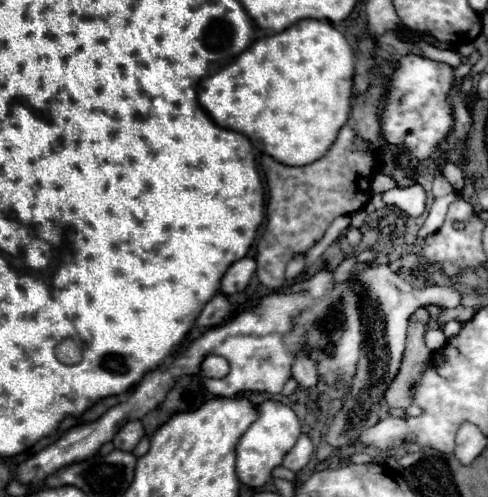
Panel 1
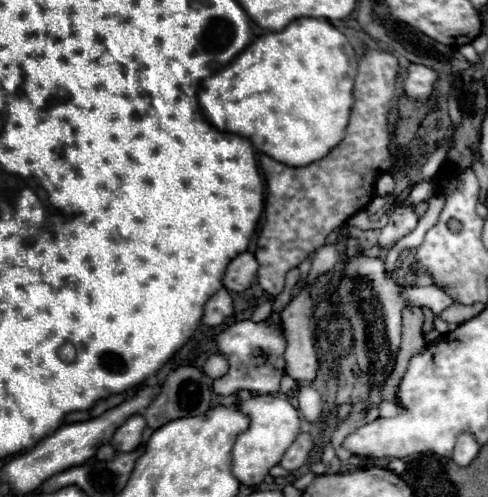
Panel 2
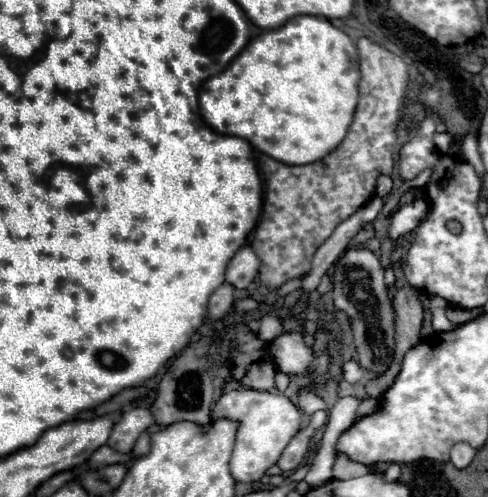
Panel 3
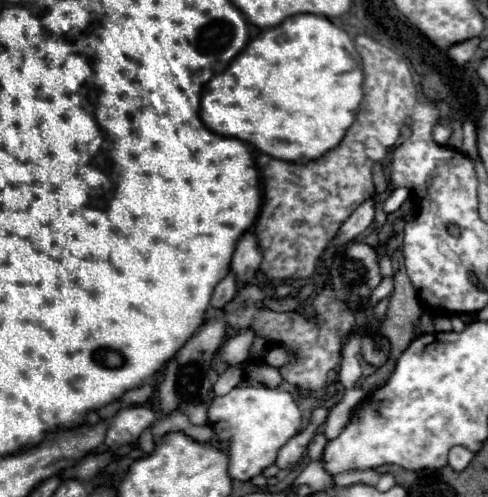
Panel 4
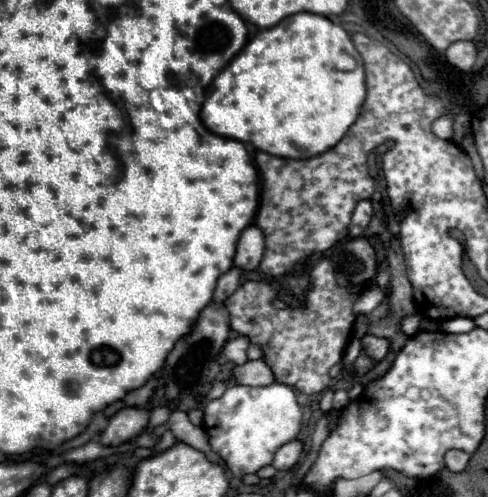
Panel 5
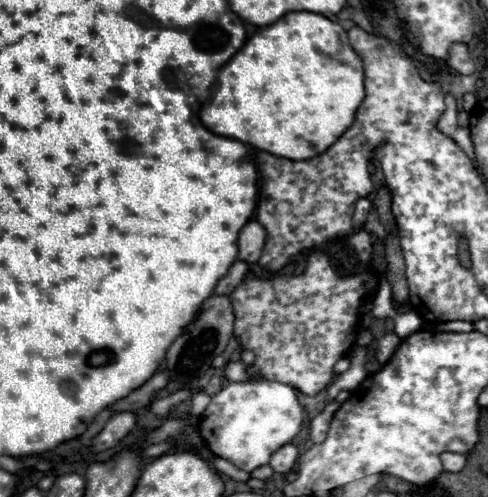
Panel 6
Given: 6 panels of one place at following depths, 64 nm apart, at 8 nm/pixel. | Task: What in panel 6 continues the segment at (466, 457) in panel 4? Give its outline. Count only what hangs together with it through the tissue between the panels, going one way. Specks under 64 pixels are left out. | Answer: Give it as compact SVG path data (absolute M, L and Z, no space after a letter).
M444 452L440 456L440 460L442 460L442 466L444 466L446 472L460 472L464 462L466 462L466 456L464 454L454 454L454 452Z

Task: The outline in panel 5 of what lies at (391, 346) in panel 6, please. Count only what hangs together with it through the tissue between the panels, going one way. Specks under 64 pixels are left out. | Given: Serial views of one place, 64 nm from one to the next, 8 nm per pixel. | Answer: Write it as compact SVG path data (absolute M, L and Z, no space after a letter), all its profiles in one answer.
M362 338L362 346L372 360L380 362L386 358L386 354L390 350L390 340L386 340L386 338Z

